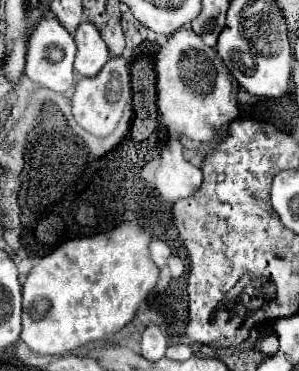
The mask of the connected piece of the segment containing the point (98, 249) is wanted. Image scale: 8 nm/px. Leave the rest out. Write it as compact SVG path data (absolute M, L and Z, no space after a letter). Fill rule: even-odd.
M123 223L101 235L65 241L41 257L23 283L21 339L37 353L69 355L85 347L87 335L101 341L121 331L159 279L159 269L149 259L149 241L151 235L145 229Z

